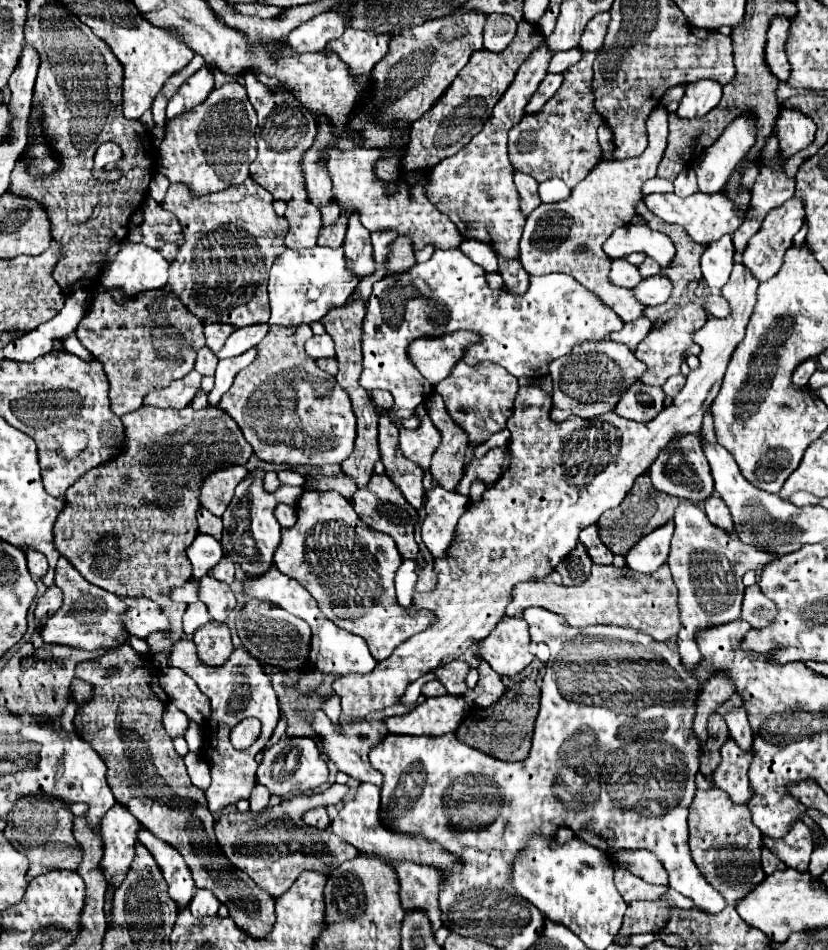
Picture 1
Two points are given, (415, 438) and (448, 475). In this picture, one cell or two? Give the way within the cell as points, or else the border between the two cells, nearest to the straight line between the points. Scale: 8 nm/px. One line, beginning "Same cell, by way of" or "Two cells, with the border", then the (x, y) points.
Two cells, with the border (425, 402), (430, 419), (441, 435), (440, 444), (433, 454), (429, 469)

